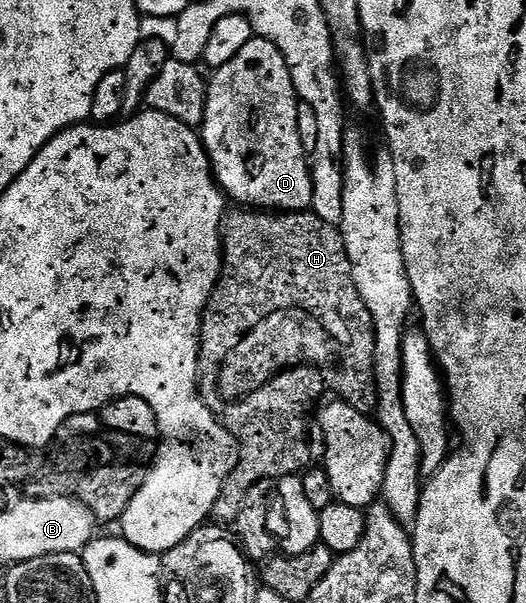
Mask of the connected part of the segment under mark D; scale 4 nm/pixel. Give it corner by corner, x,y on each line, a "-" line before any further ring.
253,37
241,49
241,53
237,53
237,57
233,57
233,61
229,61
225,66
218,68
214,72
215,85
213,81
213,90
209,95
209,109
204,113
204,124
206,124
207,135
202,136
203,148
207,150
218,162
214,164
213,170
215,178
220,187
223,188
228,200
239,202
239,205
246,205
251,209
266,209
271,213
286,213
288,211
306,211
312,206
314,197
314,183
311,180
312,168
309,166
308,156
301,141
301,133
298,132
298,107
300,100
297,98
294,83
290,77
290,69
286,65
285,57
280,53
277,45
269,39
262,37

